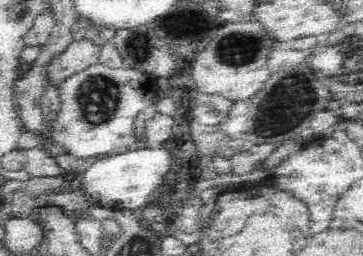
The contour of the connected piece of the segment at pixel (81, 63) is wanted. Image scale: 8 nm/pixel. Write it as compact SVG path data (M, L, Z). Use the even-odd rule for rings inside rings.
M77 38L47 67L47 86L58 88L68 77L100 64L99 48L90 40Z

